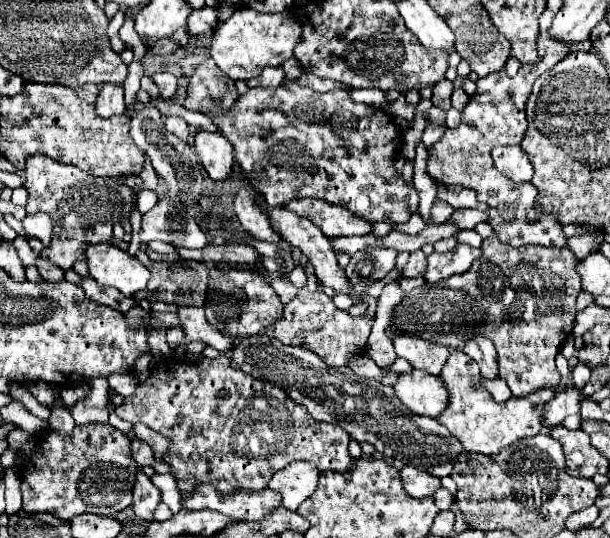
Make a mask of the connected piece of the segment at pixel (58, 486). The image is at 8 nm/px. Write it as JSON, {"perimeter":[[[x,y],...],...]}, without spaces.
{"perimeter":[[[109,423],[75,425],[71,433],[49,429],[39,441],[39,451],[21,459],[21,493],[23,509],[27,513],[51,513],[69,521],[81,513],[117,515],[127,509],[133,487],[133,473],[137,471],[131,459],[129,439]]]}

